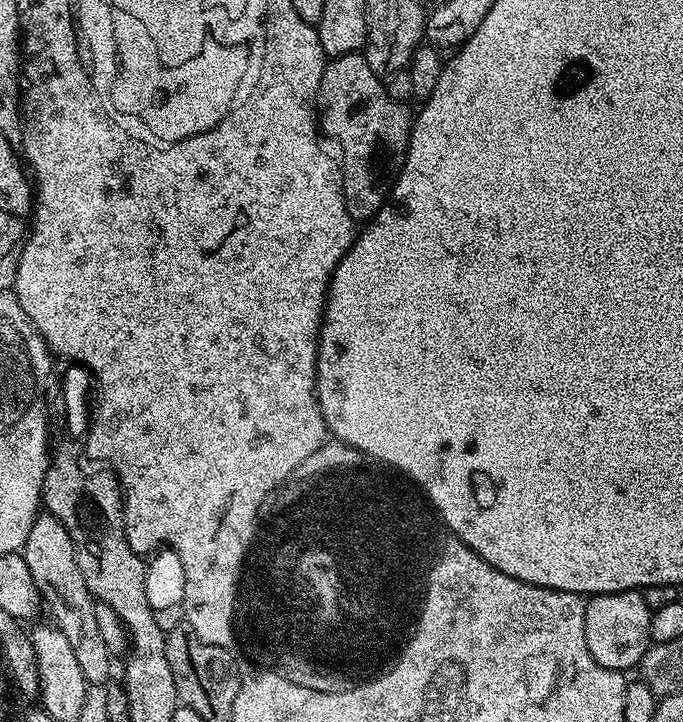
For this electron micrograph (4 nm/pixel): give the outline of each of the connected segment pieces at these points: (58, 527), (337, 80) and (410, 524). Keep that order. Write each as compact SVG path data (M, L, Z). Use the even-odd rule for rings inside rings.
M47 512L39 513L27 535L22 555L36 588L54 616L52 620L55 627L74 650L74 658L82 668L84 679L92 686L104 683L112 670L109 664L112 657L99 635L94 615L96 602L86 586L84 572L77 561L76 544L69 532L52 515Z
M351 52L345 56L338 56L329 59L324 66L324 73L322 74L322 82L320 83L320 90L318 93L318 124L321 129L324 128L333 136L334 139L340 143L340 152L344 155L342 159L342 175L344 177L344 201L346 202L346 210L352 215L353 221L356 222L367 222L375 216L376 211L386 203L393 184L396 183L396 177L400 175L400 168L404 165L404 159L408 153L408 139L412 133L412 126L414 123L413 117L408 116L408 112L403 103L394 98L390 98L385 81L381 77L376 75L374 70L370 70L370 66L364 61L363 55L360 52Z
M363 452L358 453L353 464L301 470L297 476L290 476L288 484L260 508L260 532L256 532L256 544L252 544L252 536L248 536L248 544L244 544L244 552L240 552L236 577L232 579L232 613L225 649L236 660L240 682L246 682L252 676L276 676L276 680L284 680L284 684L292 684L292 688L304 688L304 692L314 690L324 696L348 696L348 692L360 692L360 688L368 688L368 684L380 684L384 676L396 671L400 660L407 655L408 647L423 623L436 567L447 555L448 548L459 544L459 538L441 523L427 499L407 479L393 474L383 463Z

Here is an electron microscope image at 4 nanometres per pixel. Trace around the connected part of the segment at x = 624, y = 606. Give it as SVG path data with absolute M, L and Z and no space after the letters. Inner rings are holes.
M639 591L607 592L601 596L591 597L585 603L586 610L586 646L603 668L611 668L614 672L624 672L628 668L635 669L640 659L647 654L652 639L650 638L650 622L652 611L646 606L643 595Z

